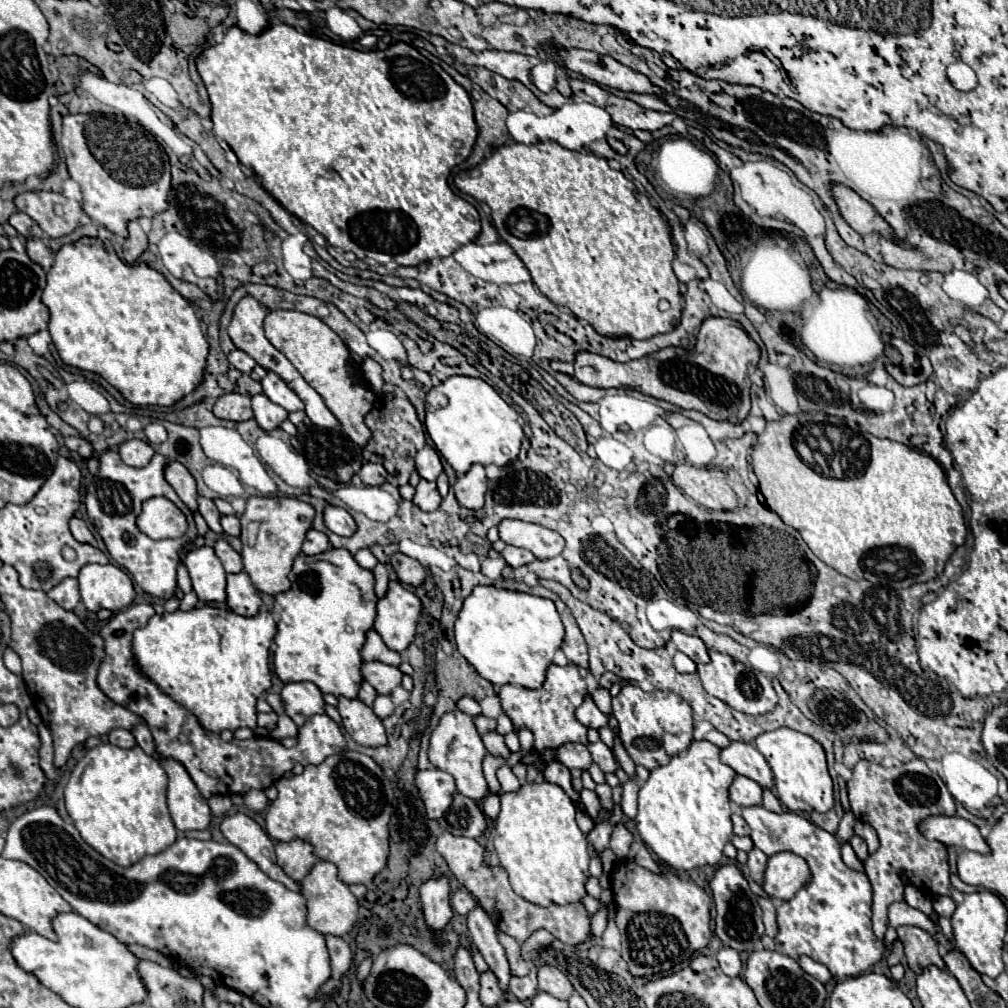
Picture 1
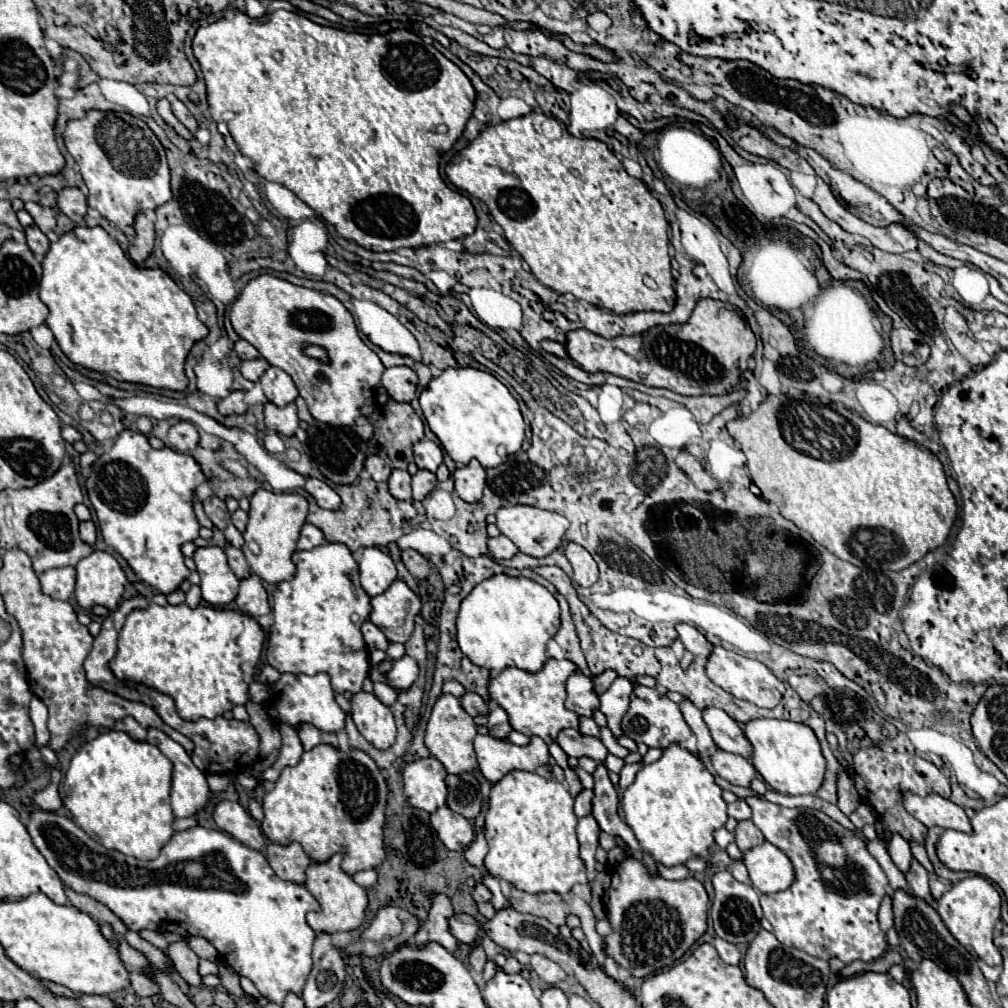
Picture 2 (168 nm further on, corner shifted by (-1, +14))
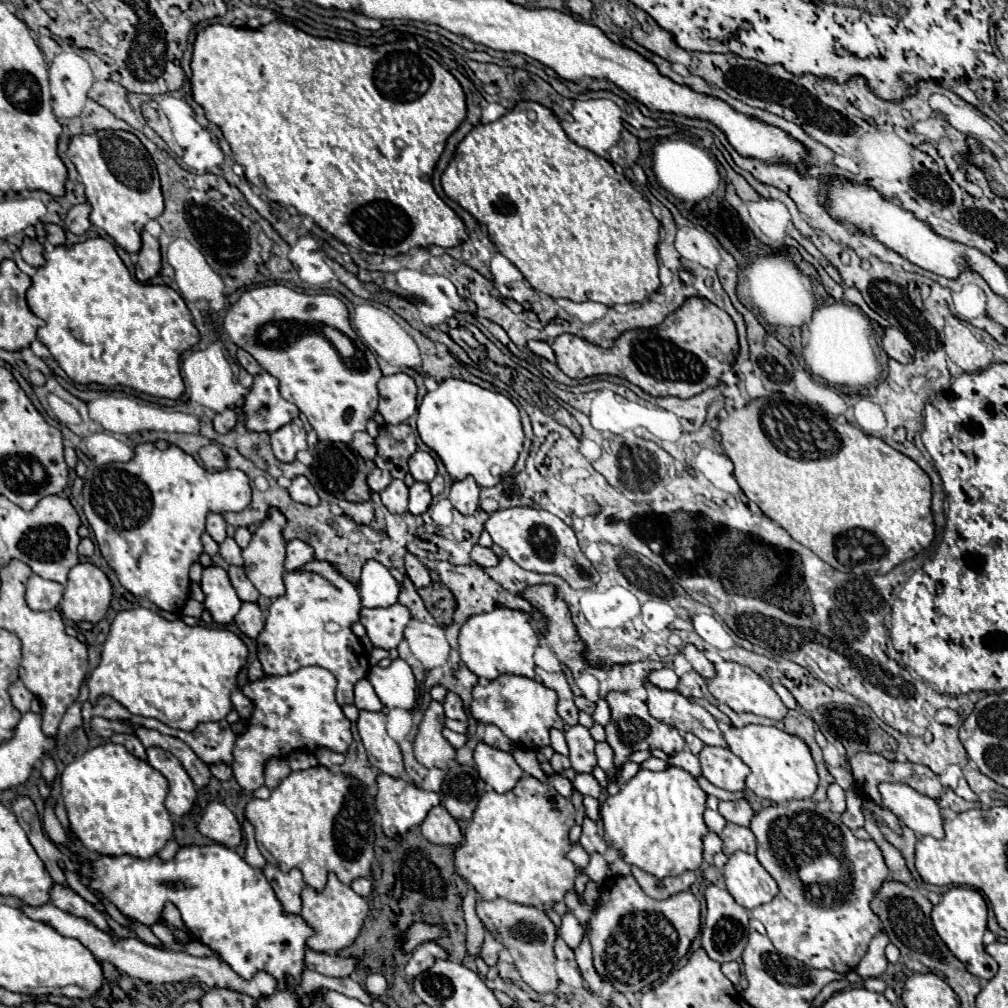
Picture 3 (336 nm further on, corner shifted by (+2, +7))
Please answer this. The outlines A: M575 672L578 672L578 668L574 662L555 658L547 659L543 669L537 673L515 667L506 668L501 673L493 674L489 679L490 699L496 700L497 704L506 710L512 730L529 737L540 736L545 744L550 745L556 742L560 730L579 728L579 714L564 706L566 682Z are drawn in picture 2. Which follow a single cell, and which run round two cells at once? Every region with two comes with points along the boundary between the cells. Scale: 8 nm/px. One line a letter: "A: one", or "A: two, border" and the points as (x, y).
A: one

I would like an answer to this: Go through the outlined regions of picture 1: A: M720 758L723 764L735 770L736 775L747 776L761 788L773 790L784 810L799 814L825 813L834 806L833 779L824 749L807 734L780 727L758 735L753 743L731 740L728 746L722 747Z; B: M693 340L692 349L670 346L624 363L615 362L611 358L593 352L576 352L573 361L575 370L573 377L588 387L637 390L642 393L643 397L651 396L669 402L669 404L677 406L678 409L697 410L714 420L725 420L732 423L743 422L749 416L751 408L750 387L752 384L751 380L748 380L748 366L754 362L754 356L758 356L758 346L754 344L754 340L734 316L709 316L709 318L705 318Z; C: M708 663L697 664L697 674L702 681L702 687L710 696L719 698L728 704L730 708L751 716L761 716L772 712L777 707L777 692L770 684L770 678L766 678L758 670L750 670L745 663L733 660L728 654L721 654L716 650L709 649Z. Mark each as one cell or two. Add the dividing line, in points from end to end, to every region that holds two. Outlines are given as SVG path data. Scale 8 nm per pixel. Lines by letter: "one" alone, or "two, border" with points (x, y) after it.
A: two, border (753, 743), (769, 767), (773, 778), (772, 789)
B: one
C: one

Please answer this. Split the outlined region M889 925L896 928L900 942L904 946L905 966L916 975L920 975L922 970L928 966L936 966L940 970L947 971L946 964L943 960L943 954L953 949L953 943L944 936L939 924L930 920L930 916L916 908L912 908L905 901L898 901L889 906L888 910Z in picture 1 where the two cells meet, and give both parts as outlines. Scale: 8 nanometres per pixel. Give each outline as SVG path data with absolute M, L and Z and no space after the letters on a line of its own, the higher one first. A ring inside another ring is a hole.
M898 901L889 906L888 919L889 925L893 926L893 928L898 928L898 926L902 925L922 928L936 940L940 950L942 950L942 954L948 953L953 949L954 944L950 943L950 940L944 936L939 924L936 924L934 920L930 920L930 916L924 914L921 910L909 906L905 901Z
M902 925L896 928L900 942L904 946L905 966L916 975L928 966L936 966L947 971L939 944L928 932L916 926Z

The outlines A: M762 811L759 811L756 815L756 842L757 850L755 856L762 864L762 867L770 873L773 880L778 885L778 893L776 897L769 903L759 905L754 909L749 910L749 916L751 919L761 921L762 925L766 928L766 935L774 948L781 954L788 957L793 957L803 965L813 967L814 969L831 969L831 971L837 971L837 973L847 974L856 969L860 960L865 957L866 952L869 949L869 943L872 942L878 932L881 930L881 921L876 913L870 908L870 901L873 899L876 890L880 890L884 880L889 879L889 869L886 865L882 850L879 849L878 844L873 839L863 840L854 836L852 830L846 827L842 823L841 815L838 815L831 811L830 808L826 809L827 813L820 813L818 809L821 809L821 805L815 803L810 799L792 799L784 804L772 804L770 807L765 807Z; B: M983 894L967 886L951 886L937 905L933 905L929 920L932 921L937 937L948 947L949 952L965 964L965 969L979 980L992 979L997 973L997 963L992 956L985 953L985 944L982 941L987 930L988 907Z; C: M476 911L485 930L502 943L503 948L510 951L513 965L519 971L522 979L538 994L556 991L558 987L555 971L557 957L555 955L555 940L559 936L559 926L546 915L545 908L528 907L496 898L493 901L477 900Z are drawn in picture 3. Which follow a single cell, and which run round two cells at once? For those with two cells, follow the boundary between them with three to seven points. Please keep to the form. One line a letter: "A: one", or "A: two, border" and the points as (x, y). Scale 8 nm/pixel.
A: one
B: one
C: one

